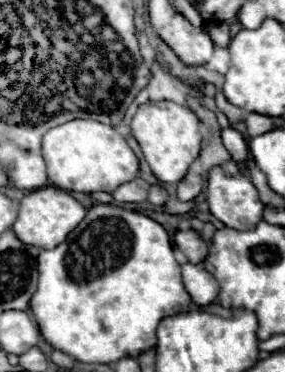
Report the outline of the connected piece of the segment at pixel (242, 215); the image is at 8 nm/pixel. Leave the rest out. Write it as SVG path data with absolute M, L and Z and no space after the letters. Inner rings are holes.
M233 161L209 169L207 203L209 203L209 211L219 221L223 221L227 227L233 227L233 229L255 227L261 221L261 217L263 217L263 203L259 201L255 185L251 183L251 179L247 175L243 175L239 171L239 167Z

